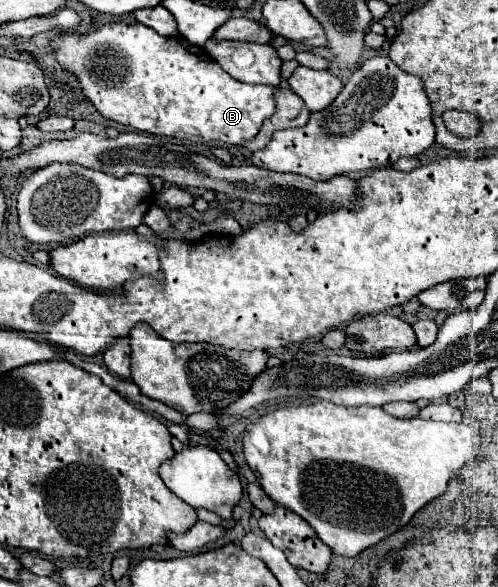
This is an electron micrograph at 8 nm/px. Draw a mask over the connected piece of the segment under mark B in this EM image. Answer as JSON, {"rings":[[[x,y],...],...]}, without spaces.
{"rings":[[[110,22],[110,24],[104,24],[100,26],[98,30],[92,30],[88,34],[76,34],[76,32],[64,32],[56,38],[52,38],[50,42],[54,54],[56,54],[56,60],[58,64],[72,72],[78,82],[80,82],[80,88],[82,88],[82,94],[88,102],[94,104],[94,108],[106,118],[106,120],[112,120],[112,122],[118,122],[118,124],[124,124],[124,126],[132,126],[134,130],[140,130],[140,132],[150,132],[150,134],[158,134],[158,136],[172,136],[172,138],[178,138],[178,140],[190,140],[190,142],[222,142],[222,144],[228,144],[228,146],[244,146],[248,140],[252,140],[262,122],[266,118],[270,118],[274,112],[276,112],[276,102],[274,102],[274,92],[278,92],[278,86],[252,86],[252,84],[244,84],[244,82],[238,82],[234,80],[228,72],[224,72],[202,48],[194,48],[194,44],[190,44],[186,38],[182,36],[160,36],[156,34],[154,30],[146,28],[144,24],[140,22]]]}

